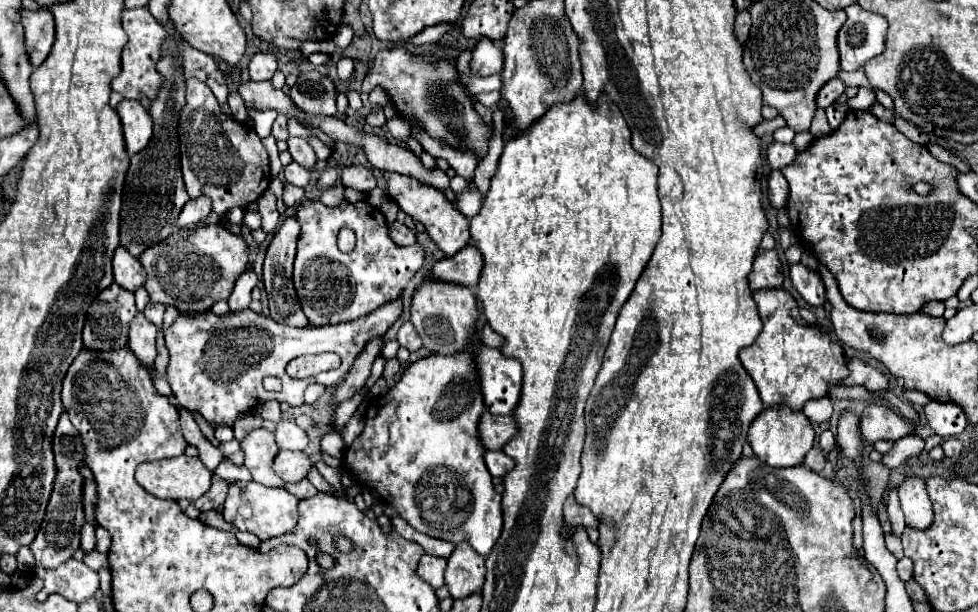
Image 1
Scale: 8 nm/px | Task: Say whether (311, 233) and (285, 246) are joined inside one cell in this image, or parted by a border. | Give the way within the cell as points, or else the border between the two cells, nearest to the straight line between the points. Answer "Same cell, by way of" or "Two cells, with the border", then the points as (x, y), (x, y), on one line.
Two cells, with the border (295, 217), (300, 224), (301, 231), (298, 237), (297, 253), (293, 266), (293, 282), (296, 293), (300, 298), (302, 309), (310, 322)

